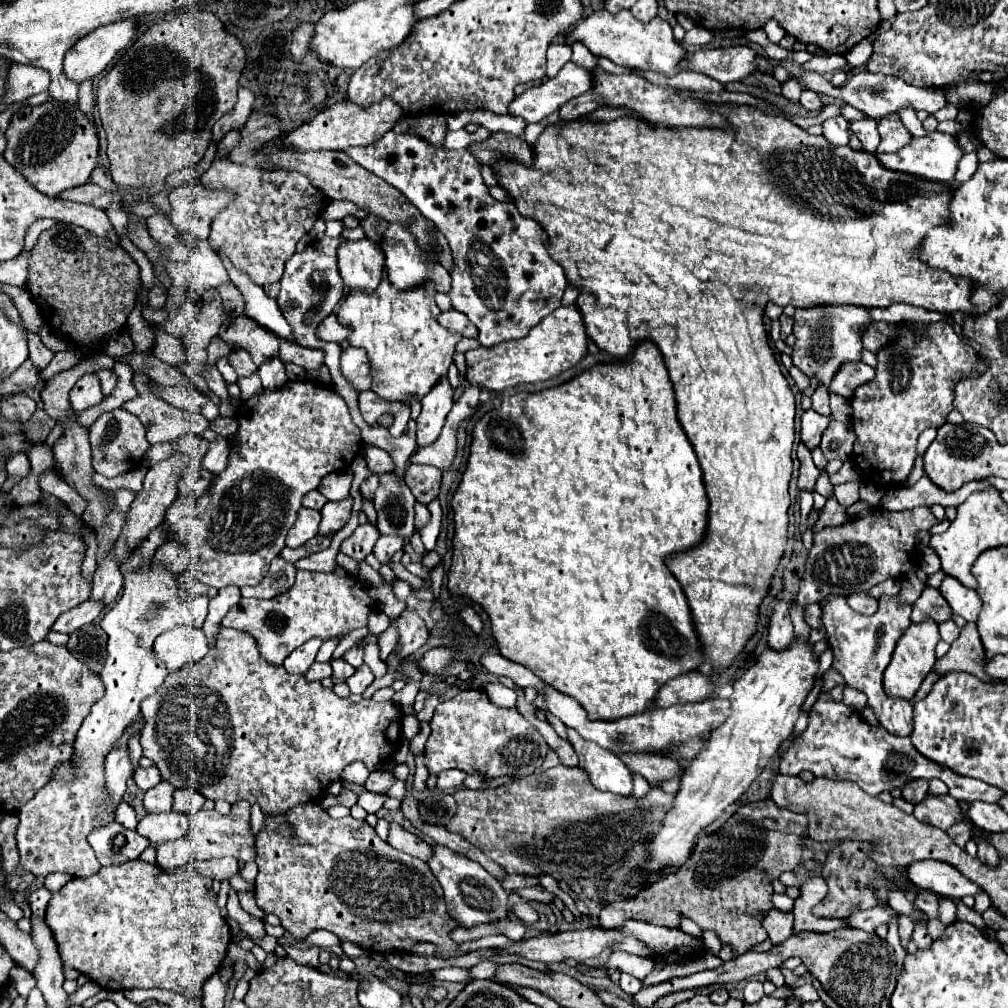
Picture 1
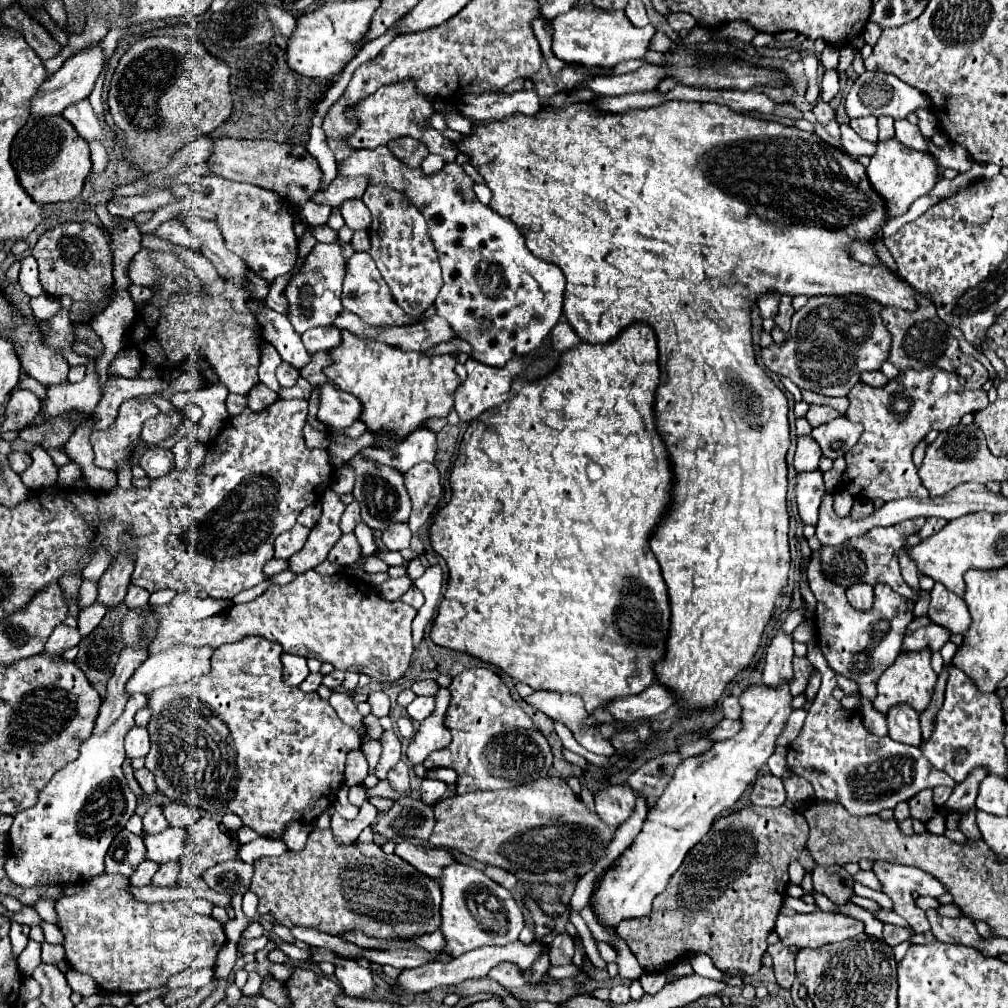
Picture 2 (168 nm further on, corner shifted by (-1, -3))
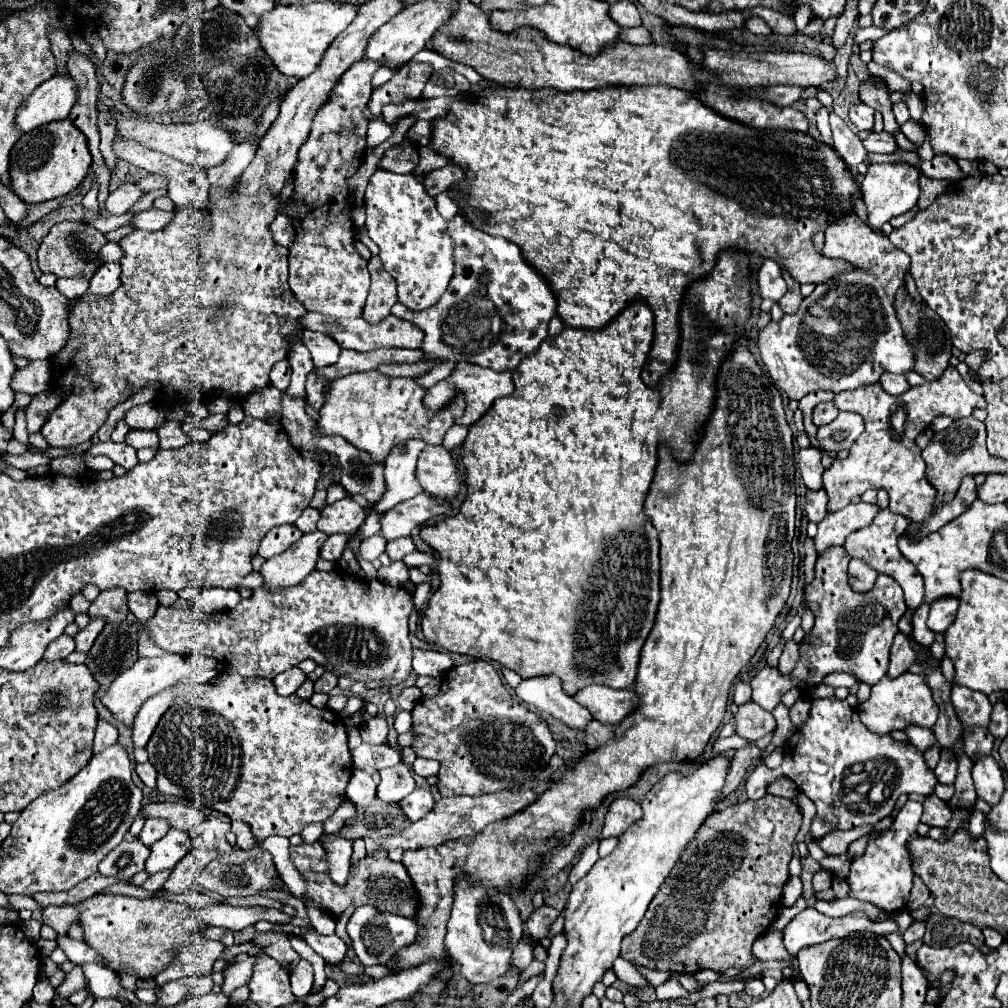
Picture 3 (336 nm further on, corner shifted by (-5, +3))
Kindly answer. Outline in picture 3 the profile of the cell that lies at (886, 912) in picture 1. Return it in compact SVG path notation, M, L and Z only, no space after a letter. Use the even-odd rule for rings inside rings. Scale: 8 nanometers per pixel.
M805 908L803 912L799 912L799 914L783 928L783 942L785 942L785 948L795 956L801 948L815 946L815 944L821 944L821 942L827 942L827 940L833 940L833 938L845 938L845 936L849 936L851 932L861 932L861 930L869 930L869 932L877 932L879 936L885 936L885 934L898 932L898 926L891 916L884 922L873 922L873 920L869 920L863 912L853 912L853 914L841 916L841 918L831 918L831 916L821 914L821 912L815 910L815 908Z

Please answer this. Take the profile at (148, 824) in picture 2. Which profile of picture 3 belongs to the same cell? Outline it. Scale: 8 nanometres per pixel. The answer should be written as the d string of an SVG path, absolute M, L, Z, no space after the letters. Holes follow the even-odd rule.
M145 820L145 826L143 826L141 834L139 834L139 840L143 840L143 844L151 846L161 836L165 836L167 830L169 830L167 820Z

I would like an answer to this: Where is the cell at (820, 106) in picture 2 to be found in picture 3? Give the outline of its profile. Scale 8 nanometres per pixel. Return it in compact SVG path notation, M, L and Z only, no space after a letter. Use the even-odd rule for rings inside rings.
M831 112L831 130L833 130L833 148L839 152L839 156L847 162L849 168L855 168L857 164L865 162L867 152L861 140L835 112Z

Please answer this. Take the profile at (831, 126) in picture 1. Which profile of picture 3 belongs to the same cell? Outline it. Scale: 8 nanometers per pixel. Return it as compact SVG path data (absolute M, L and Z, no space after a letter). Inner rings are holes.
M885 130L883 132L871 132L863 140L863 146L865 146L867 152L881 152L881 154L889 154L889 152L897 150L895 138L891 134L887 134Z

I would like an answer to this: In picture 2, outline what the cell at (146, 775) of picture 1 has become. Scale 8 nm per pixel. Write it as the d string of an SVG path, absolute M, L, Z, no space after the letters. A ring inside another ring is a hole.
M147 768L135 770L135 780L137 780L139 786L145 790L145 794L155 794L155 792L157 792L157 786L155 786L155 780L153 780L153 774L151 774Z

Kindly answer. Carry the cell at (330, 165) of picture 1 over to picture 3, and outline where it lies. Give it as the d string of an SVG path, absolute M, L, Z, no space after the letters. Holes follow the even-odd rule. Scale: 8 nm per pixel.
M115 114L117 120L117 134L123 136L125 140L137 140L141 144L145 144L147 148L155 148L175 160L181 160L185 164L197 166L197 168L209 168L209 166L219 166L223 164L223 160L227 160L229 152L239 144L239 140L235 140L235 136L223 128L215 128L215 126L205 126L205 124L157 124L157 122L149 122L141 118L127 118L121 114Z

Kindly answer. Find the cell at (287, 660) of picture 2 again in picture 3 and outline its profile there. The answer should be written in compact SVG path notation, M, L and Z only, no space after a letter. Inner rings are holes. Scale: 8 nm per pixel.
M291 666L287 672L281 672L279 676L275 676L273 682L281 696L289 696L305 682L305 678L307 678L307 674L299 666Z

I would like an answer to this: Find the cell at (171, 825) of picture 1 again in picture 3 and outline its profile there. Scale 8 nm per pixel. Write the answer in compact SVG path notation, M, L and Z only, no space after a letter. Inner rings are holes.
M171 828L161 840L151 846L151 856L147 858L145 870L155 874L159 870L173 870L175 864L191 850L191 838L187 832Z

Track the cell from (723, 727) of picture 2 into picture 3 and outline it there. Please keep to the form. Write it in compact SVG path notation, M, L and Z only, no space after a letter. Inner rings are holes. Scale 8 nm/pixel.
M755 702L739 706L737 712L733 714L733 720L735 720L735 732L749 742L755 742L761 736L775 730L775 718L771 716L771 712L759 708L759 704Z

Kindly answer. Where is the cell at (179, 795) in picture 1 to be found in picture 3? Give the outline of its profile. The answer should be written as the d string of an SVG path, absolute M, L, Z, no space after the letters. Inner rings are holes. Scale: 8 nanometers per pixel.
M161 802L161 804L147 804L143 808L145 818L159 816L169 820L171 828L179 828L189 832L191 828L199 826L205 820L205 814L193 806L187 806L183 802Z

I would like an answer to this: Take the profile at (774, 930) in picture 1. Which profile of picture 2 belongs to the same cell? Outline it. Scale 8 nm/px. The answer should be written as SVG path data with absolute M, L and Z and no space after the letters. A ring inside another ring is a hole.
M777 942L777 944L771 944L767 948L767 952L773 958L773 970L775 970L777 984L781 988L791 988L791 984L795 980L795 964L793 964L795 958L793 958L791 950L785 948L781 942Z

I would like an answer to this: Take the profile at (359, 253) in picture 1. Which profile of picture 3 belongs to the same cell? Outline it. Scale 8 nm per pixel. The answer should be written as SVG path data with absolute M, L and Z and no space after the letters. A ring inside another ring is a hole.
M371 256L369 272L371 272L371 288L369 288L365 308L363 308L363 318L369 324L377 324L385 316L389 316L393 304L399 302L397 300L397 284L395 284L393 276L387 276L379 256Z

